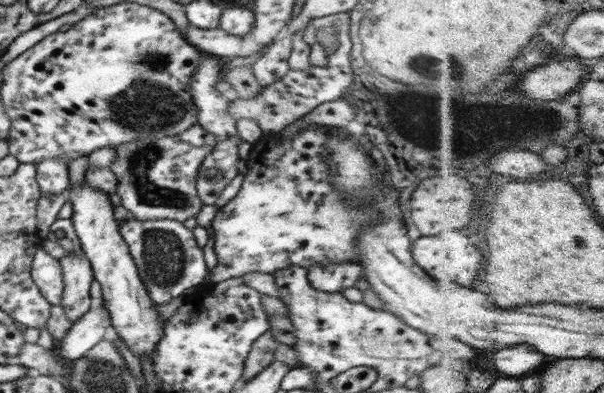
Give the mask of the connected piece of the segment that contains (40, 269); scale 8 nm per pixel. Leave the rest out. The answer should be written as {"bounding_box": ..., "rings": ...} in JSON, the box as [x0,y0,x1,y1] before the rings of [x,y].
{"bounding_box":[31,248,64,306],"rings":[[[42,248],[34,253],[31,276],[42,296],[52,305],[61,306],[64,294],[62,266]]]}

